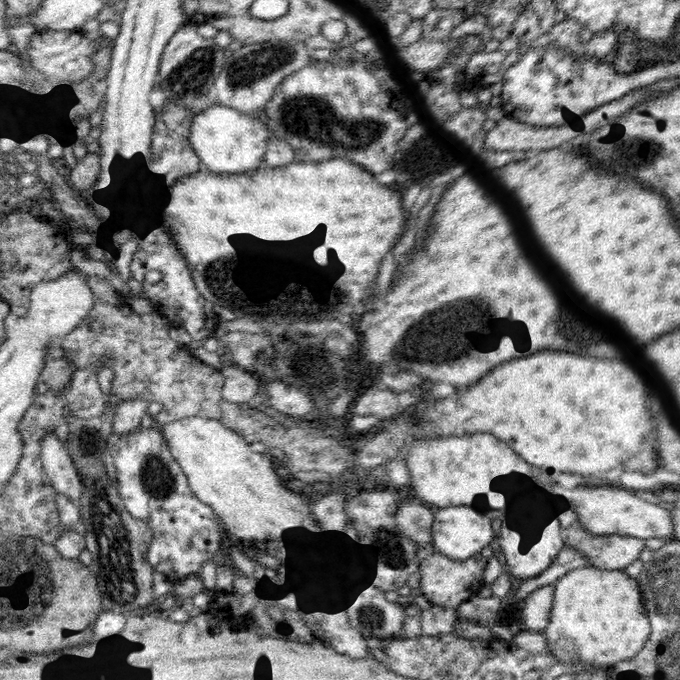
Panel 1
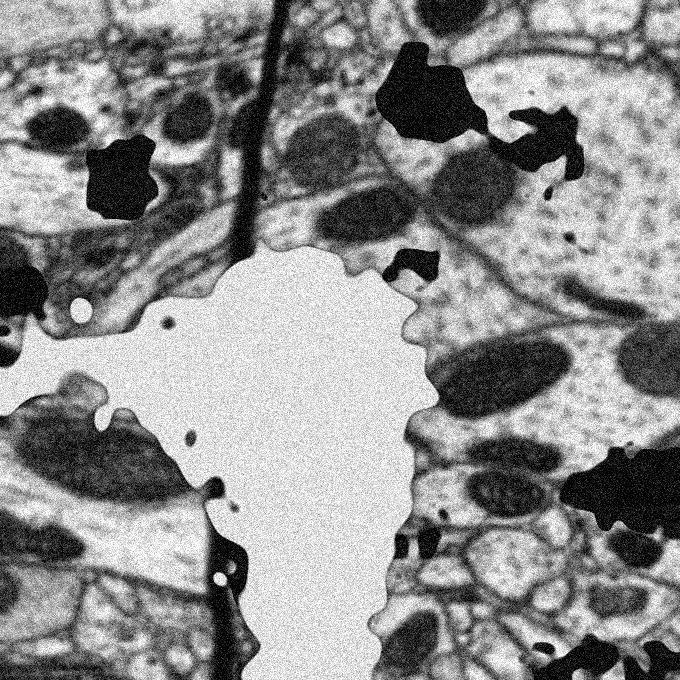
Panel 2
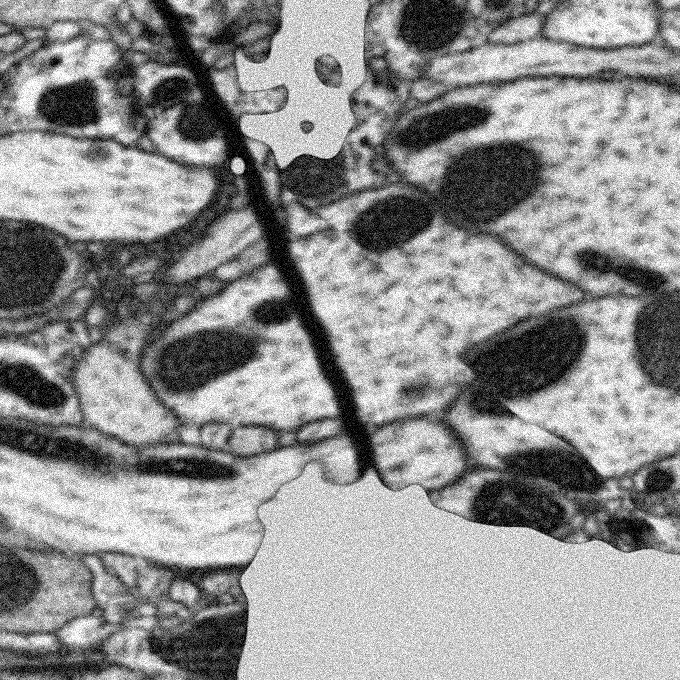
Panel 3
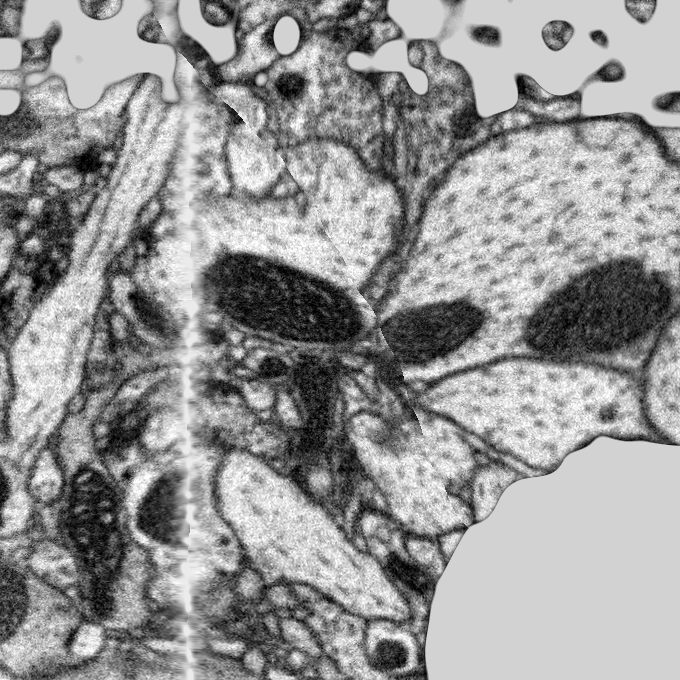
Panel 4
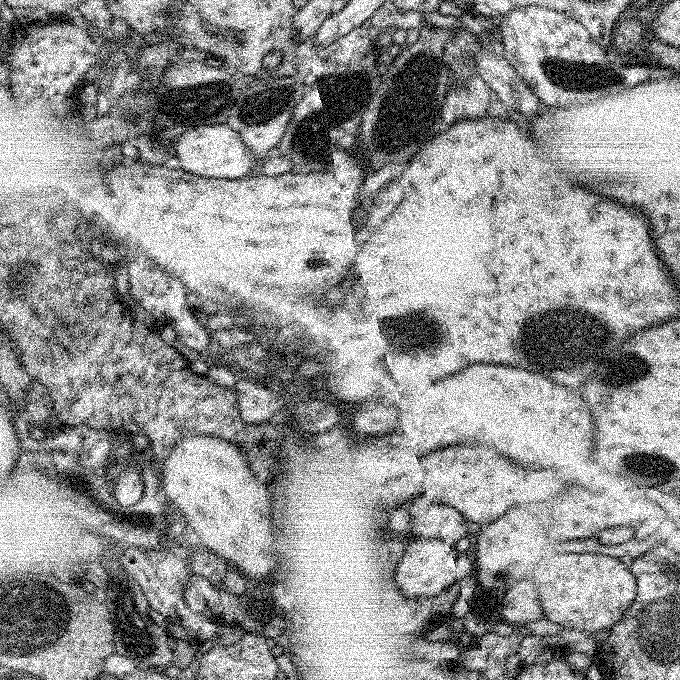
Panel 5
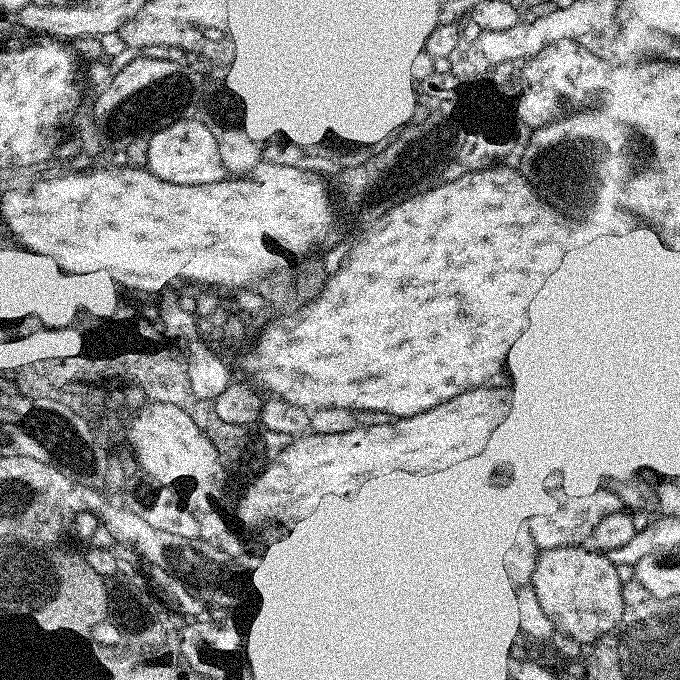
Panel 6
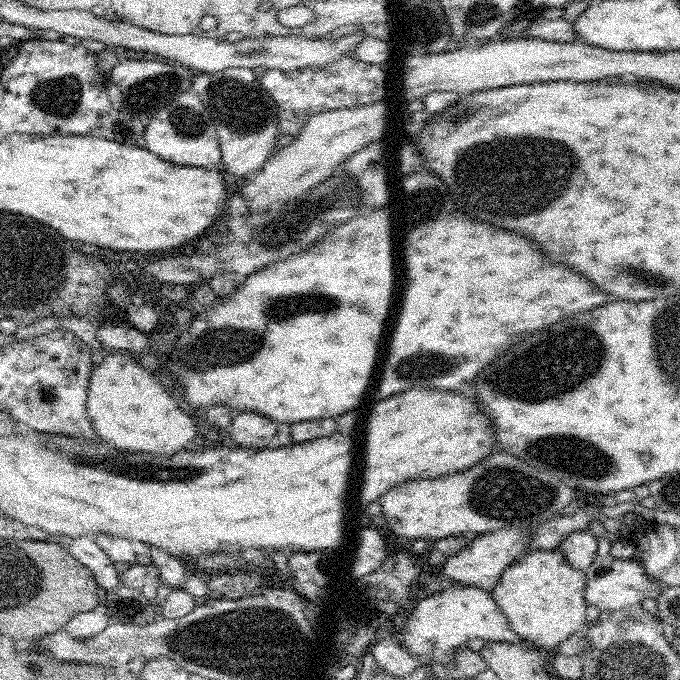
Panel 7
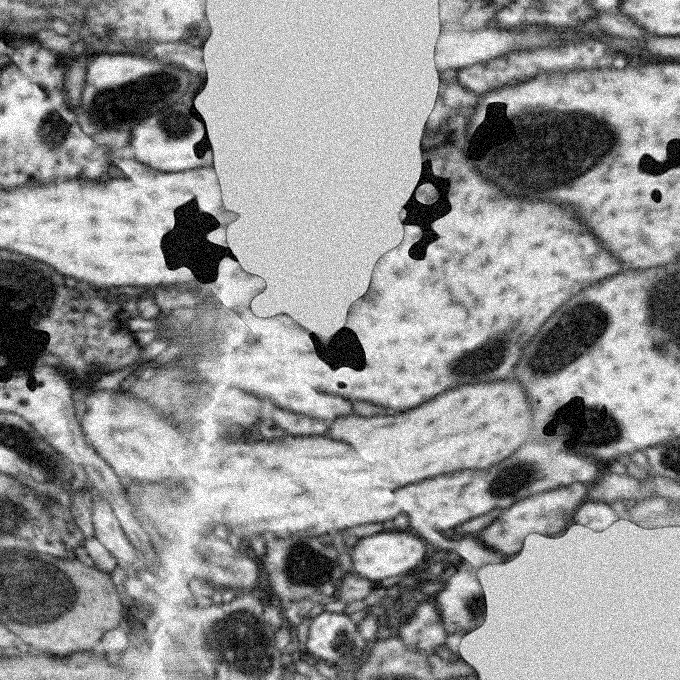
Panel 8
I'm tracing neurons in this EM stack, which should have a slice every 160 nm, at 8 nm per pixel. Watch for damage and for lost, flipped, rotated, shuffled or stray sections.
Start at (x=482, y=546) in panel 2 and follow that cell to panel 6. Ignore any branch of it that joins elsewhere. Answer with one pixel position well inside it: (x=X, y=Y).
(x=577, y=589)

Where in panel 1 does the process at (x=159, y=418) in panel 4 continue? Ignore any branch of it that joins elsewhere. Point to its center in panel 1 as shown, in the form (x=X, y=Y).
(x=130, y=413)

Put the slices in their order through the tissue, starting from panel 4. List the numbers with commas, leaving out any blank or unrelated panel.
4, 1, 5, 6, 8, 7, 3, 2

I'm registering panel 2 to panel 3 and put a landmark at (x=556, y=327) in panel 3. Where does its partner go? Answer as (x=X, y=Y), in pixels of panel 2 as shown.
(x=556, y=347)

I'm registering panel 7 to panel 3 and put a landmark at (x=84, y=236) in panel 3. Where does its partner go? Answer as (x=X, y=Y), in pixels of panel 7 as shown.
(x=75, y=233)

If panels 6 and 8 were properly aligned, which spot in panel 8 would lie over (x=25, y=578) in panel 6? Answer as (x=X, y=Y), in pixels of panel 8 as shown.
(x=45, y=590)

